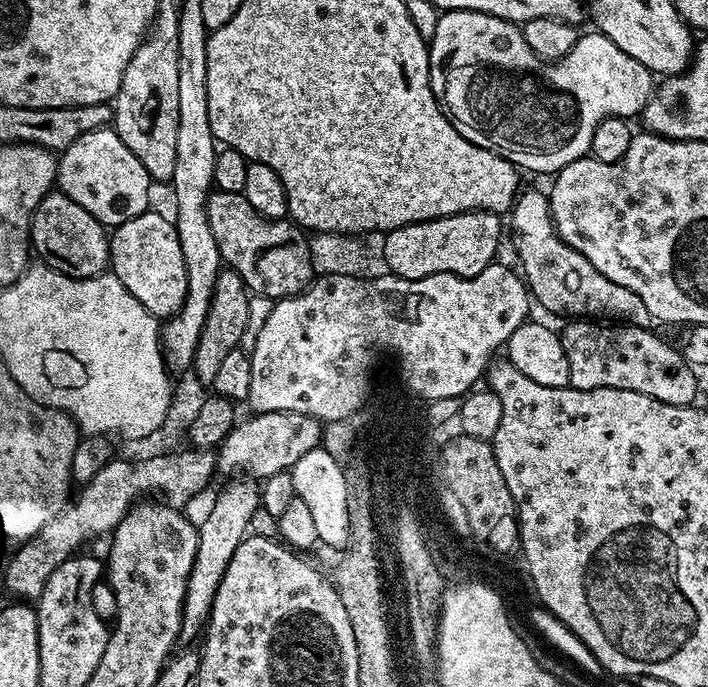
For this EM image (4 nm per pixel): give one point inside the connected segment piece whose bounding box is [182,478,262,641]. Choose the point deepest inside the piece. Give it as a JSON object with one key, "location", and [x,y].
{"location":[230,520]}

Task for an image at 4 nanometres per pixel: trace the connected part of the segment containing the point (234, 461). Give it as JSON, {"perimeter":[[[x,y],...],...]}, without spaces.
{"perimeter":[[[261,412],[253,417],[237,423],[221,444],[218,460],[223,469],[245,470],[252,478],[276,476],[292,470],[299,459],[321,447],[321,421],[307,412]]]}

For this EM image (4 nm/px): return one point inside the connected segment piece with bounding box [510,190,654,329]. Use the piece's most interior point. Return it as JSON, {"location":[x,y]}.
{"location":[557,277]}

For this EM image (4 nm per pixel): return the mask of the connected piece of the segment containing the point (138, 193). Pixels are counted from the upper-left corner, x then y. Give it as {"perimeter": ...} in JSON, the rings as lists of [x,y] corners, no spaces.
{"perimeter":[[[101,126],[83,132],[58,156],[58,188],[95,220],[115,226],[149,211],[148,191],[154,184],[148,168],[122,142],[111,127]]]}

